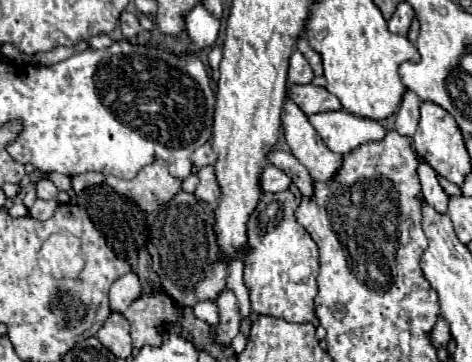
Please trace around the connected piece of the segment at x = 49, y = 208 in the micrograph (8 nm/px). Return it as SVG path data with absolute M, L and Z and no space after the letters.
M36 200L36 202L34 202L34 206L32 206L28 212L30 212L30 216L32 216L32 218L36 218L36 220L48 220L48 218L54 214L56 206L58 206L58 202Z

